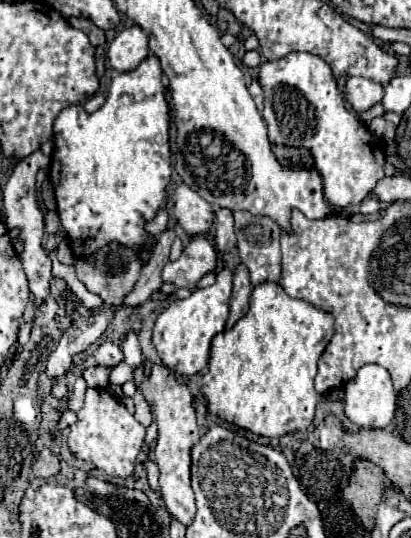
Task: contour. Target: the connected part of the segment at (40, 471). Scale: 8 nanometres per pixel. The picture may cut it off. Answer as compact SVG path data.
M48 449L40 453L40 457L38 457L38 461L36 461L34 467L36 467L36 475L38 477L54 477L60 471L60 465L58 465L56 455L50 453Z

